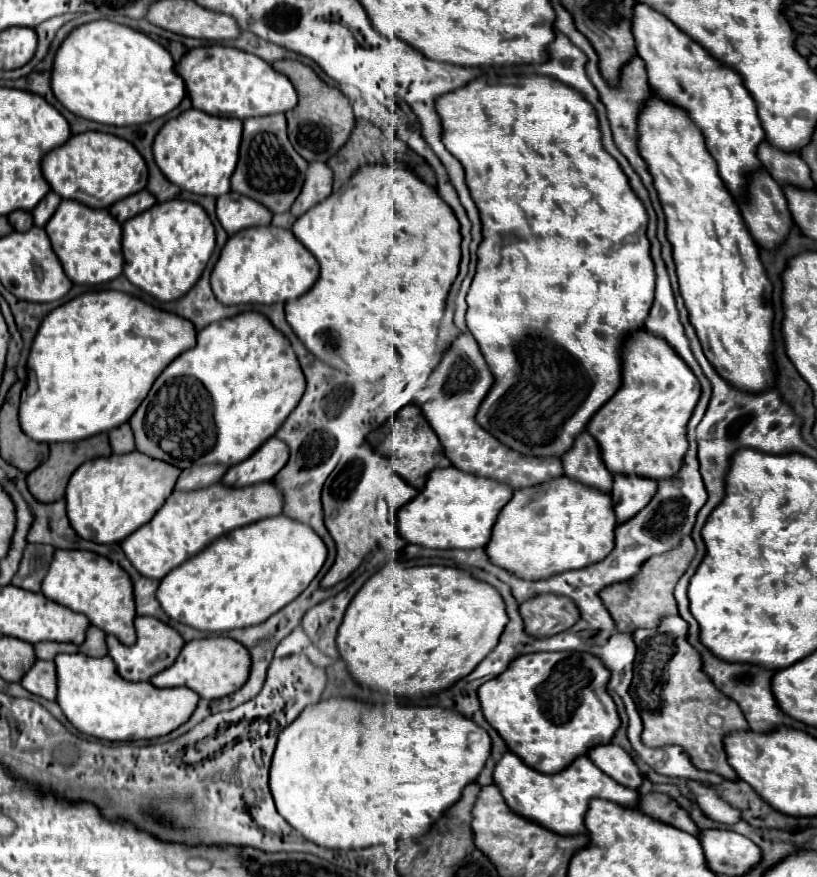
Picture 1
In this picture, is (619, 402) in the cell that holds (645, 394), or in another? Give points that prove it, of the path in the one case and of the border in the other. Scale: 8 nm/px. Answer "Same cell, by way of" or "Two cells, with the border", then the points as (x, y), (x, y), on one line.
Same cell, by way of (644, 391)

